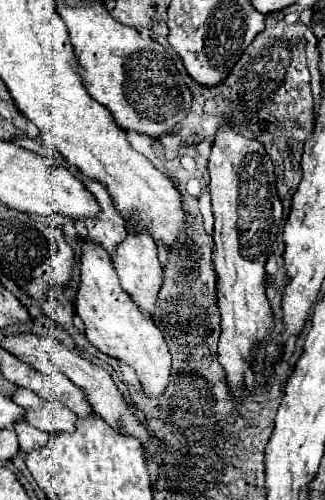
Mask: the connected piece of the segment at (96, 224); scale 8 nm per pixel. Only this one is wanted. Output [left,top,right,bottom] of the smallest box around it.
[80,173,126,255]

